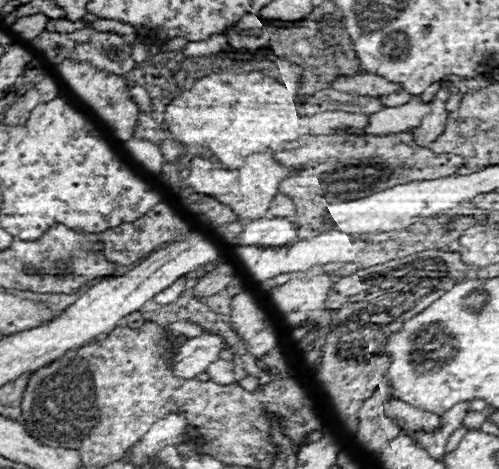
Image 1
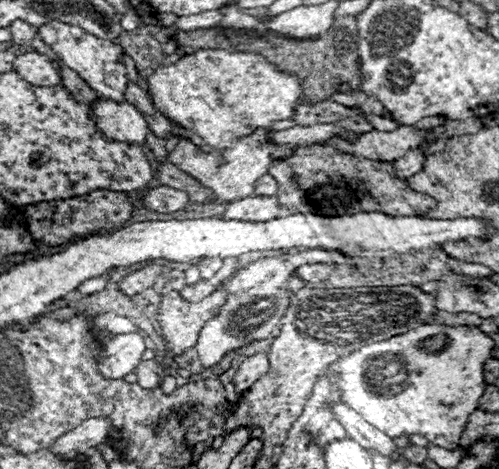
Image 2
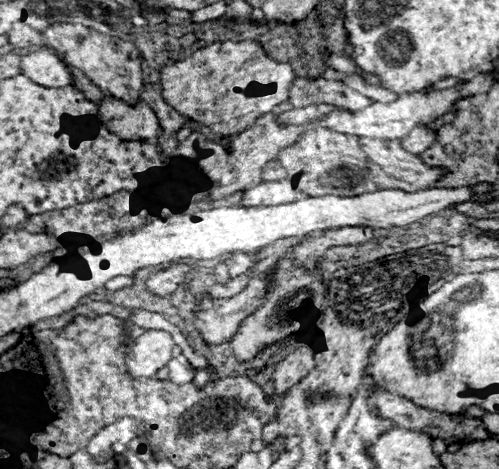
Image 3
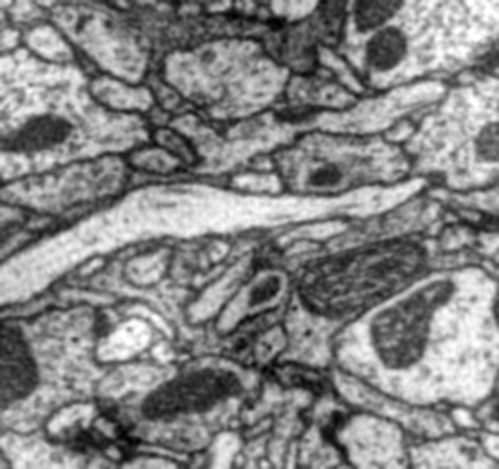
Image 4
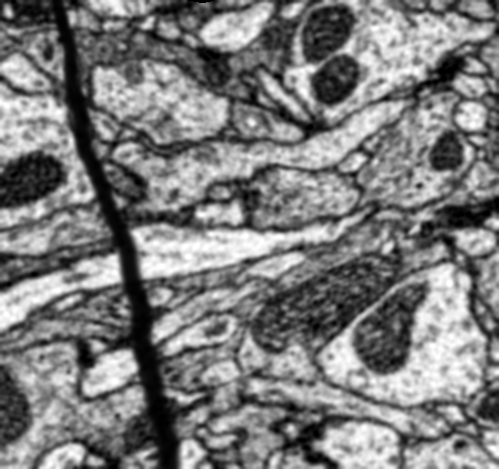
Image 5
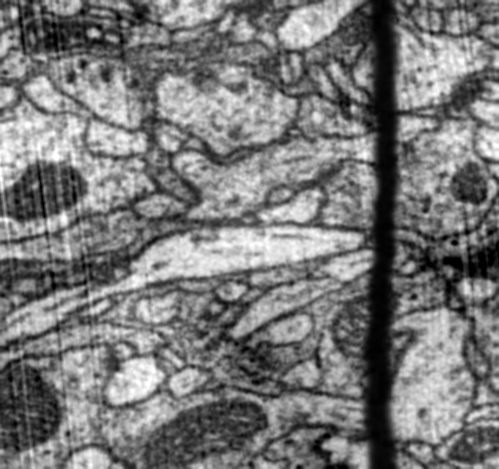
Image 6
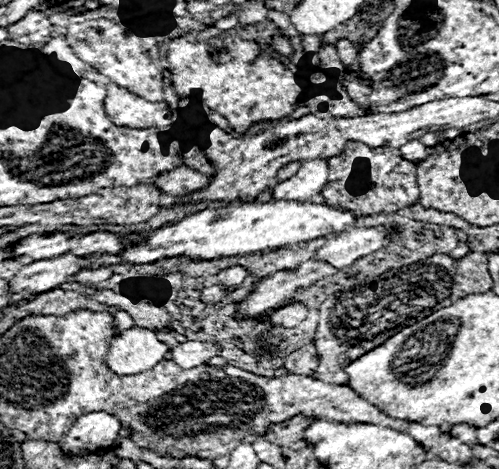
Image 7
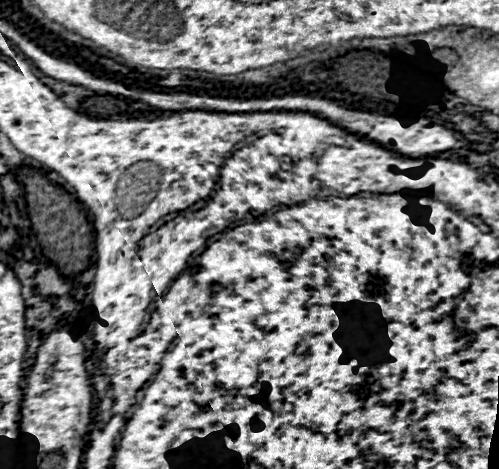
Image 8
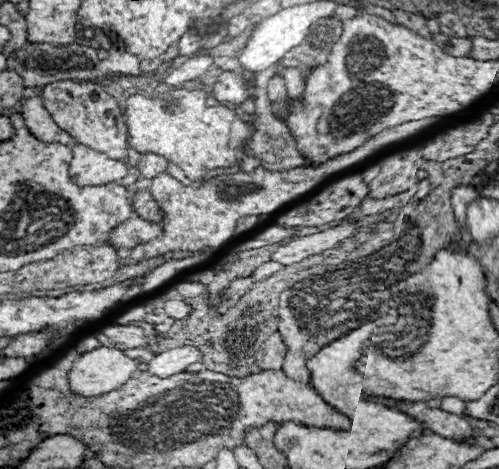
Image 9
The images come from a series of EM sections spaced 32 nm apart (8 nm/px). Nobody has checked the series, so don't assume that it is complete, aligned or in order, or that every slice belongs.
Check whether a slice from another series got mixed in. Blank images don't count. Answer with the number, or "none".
8

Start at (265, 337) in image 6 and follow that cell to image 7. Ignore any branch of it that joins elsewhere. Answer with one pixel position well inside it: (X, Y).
(291, 316)

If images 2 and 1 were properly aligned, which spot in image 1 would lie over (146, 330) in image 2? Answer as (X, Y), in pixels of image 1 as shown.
(221, 332)

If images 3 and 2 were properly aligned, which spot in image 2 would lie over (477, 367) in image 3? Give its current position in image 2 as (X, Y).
(423, 405)

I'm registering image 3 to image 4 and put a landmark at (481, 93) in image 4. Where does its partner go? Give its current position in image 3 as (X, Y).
(497, 102)

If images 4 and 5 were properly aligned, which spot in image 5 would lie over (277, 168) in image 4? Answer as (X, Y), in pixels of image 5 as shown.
(237, 199)

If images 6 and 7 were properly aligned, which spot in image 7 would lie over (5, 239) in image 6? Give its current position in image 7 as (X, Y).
(24, 203)

